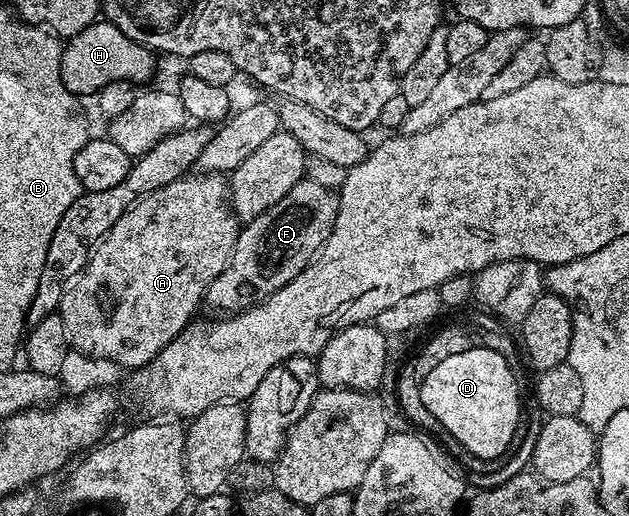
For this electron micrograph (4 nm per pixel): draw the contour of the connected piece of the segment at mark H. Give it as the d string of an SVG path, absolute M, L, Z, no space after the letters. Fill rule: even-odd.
M96 19L85 31L73 35L63 45L61 59L61 83L76 98L83 99L90 95L98 95L109 83L129 81L140 83L151 77L155 69L156 58L152 50L145 45L138 45L129 35L125 35L116 25L106 19Z

